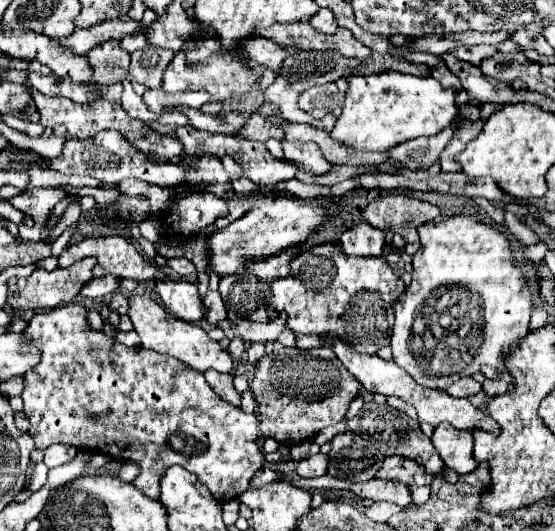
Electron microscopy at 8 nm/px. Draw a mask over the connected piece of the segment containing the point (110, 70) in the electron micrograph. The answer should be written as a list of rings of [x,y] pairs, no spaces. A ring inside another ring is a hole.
[[[107,40],[87,52],[87,62],[93,66],[93,82],[111,86],[127,78],[129,54],[119,48],[119,40]]]

